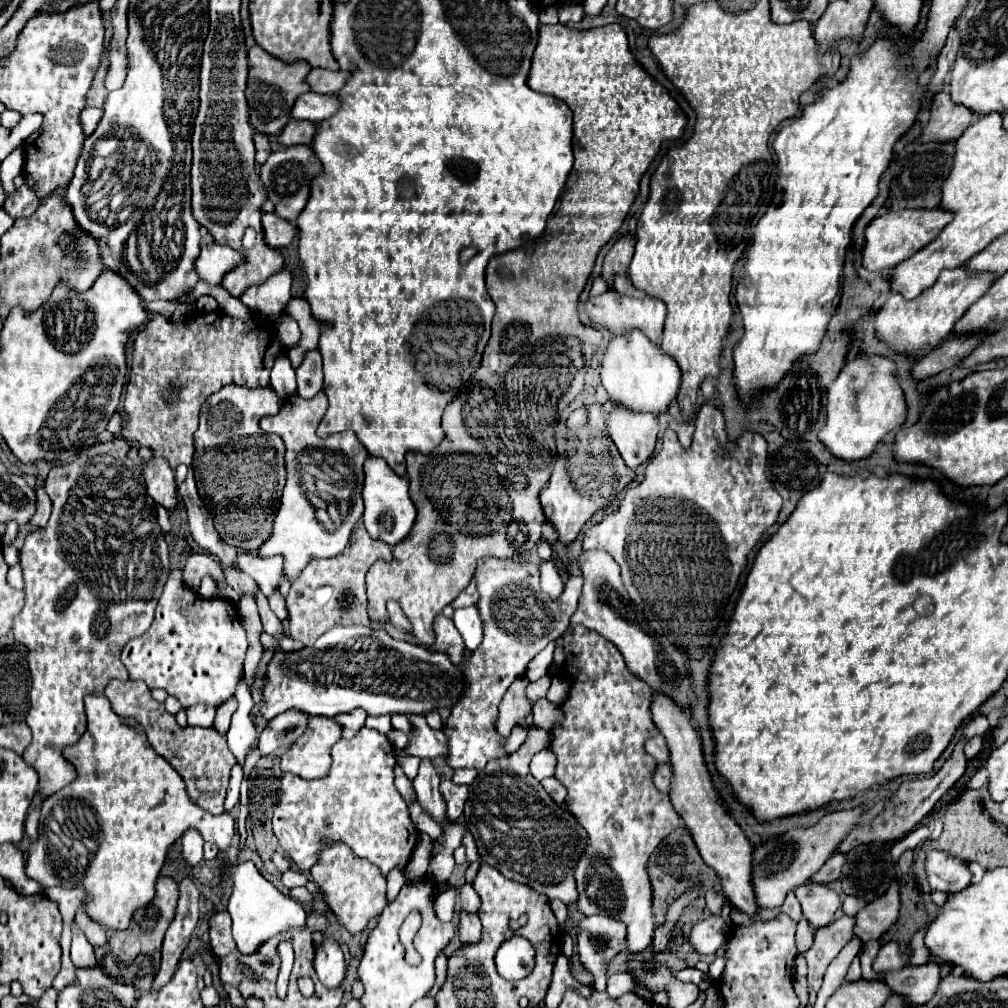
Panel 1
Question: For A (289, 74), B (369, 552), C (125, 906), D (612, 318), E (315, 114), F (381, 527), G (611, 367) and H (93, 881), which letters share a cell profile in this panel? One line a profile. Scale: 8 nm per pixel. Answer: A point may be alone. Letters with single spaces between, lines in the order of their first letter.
A
B
C H
D
E
F
G

